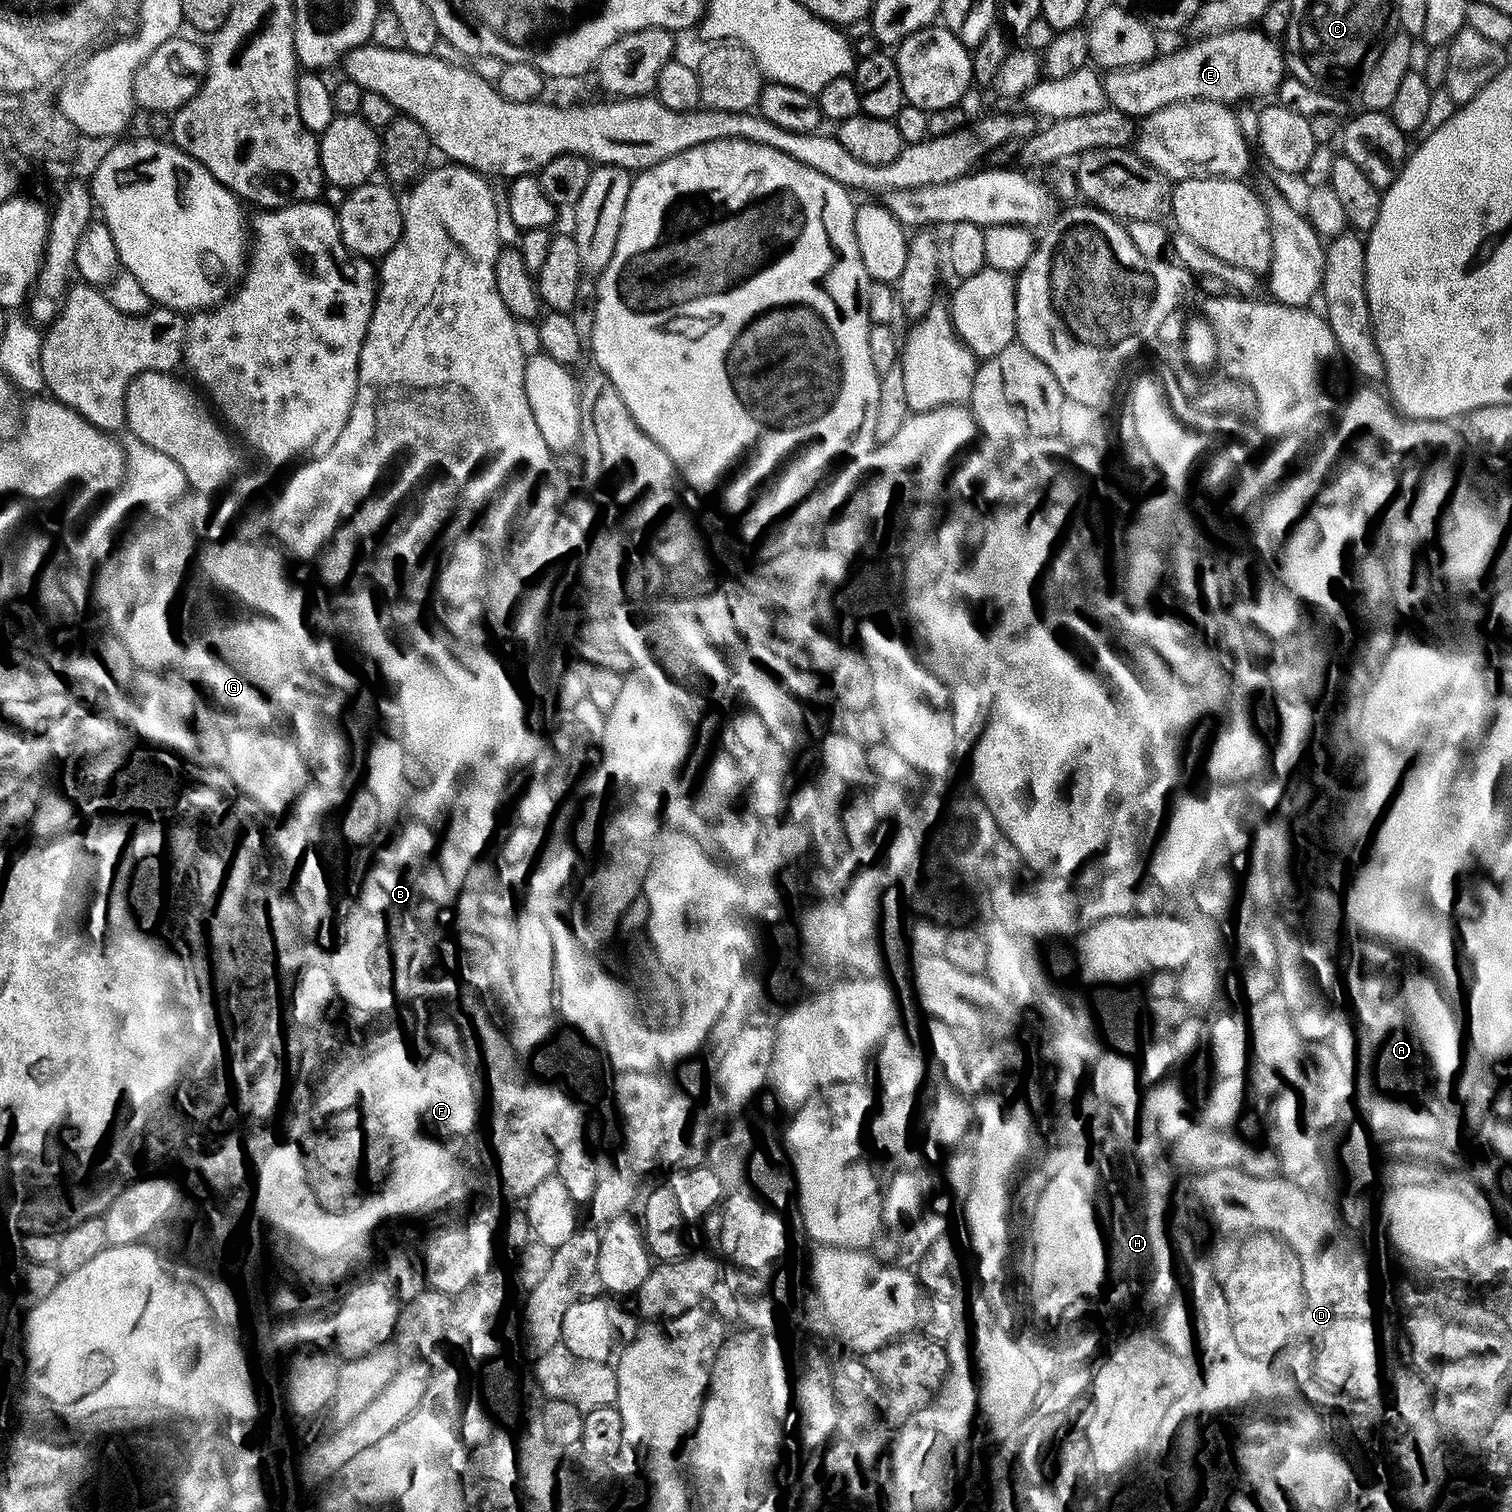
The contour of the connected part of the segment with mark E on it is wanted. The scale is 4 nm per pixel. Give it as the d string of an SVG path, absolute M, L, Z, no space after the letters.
M1255 27L1201 36L1177 52L1159 55L1130 69L1111 69L1103 75L1108 104L1133 118L1143 118L1183 100L1213 100L1229 106L1275 93L1286 78L1283 47Z

